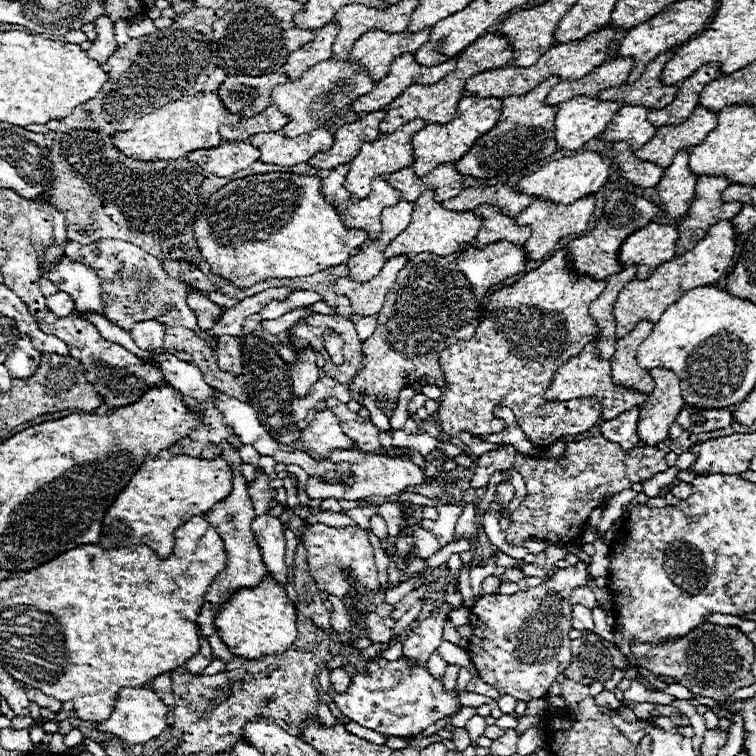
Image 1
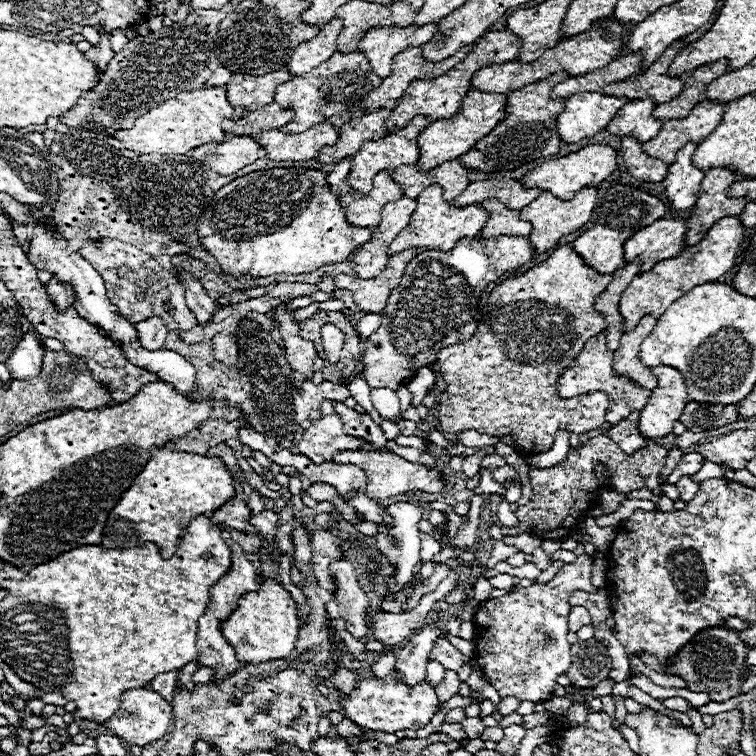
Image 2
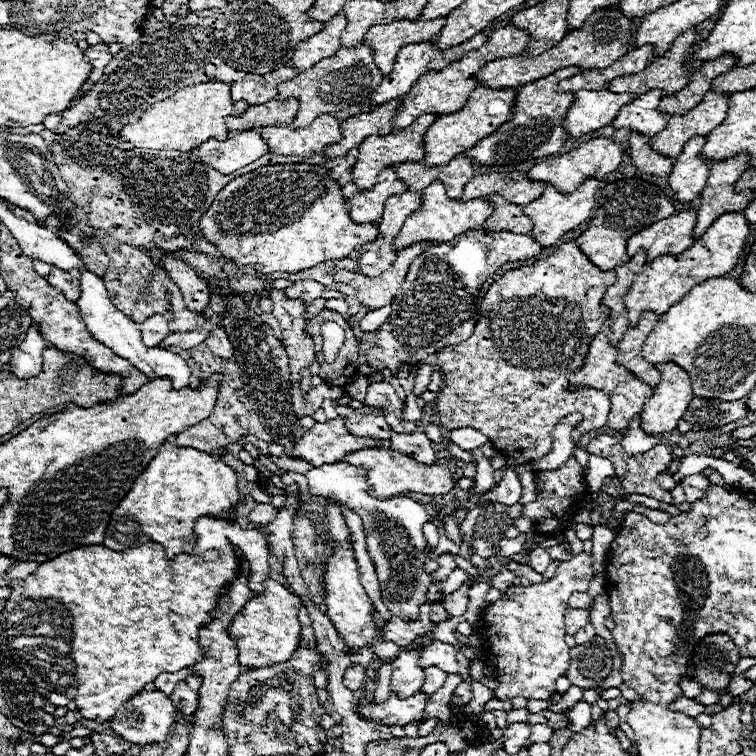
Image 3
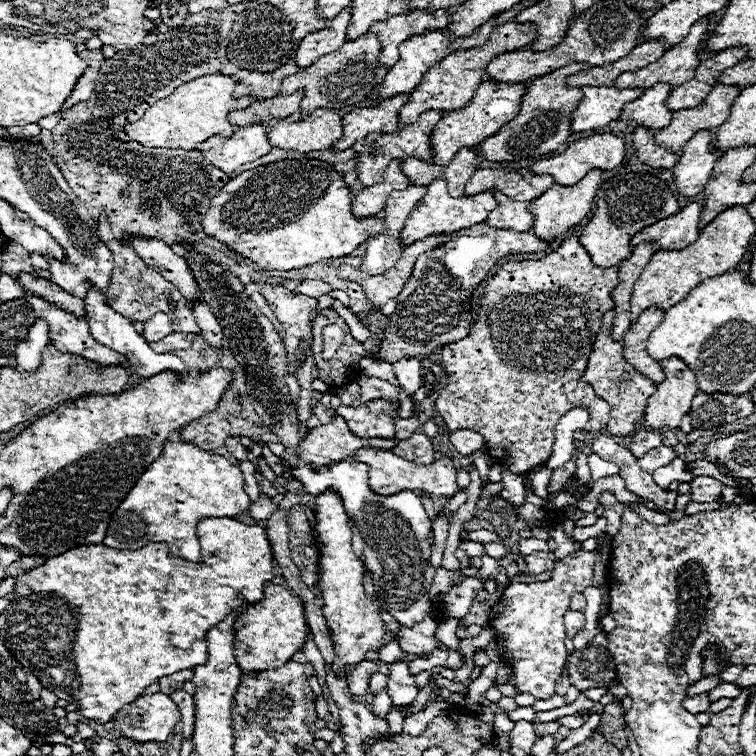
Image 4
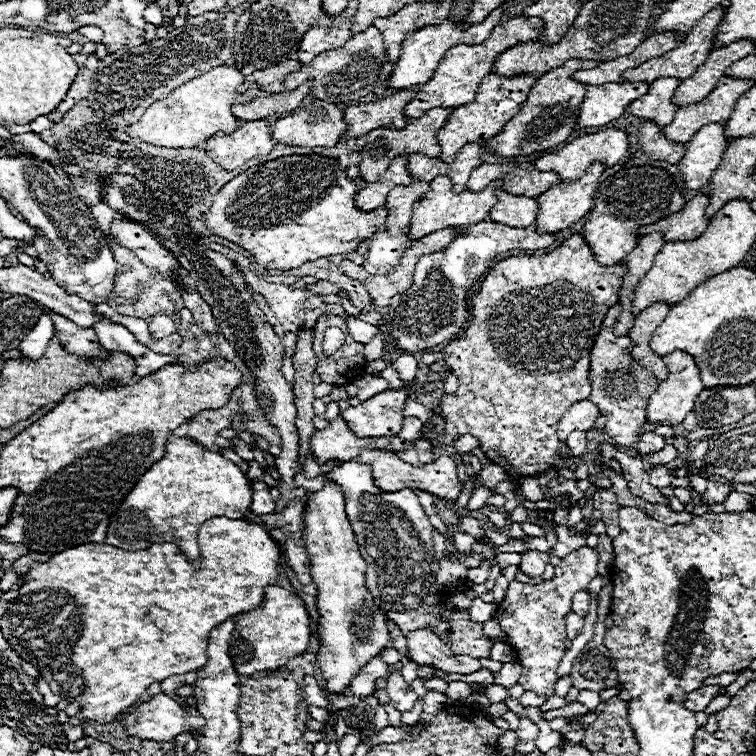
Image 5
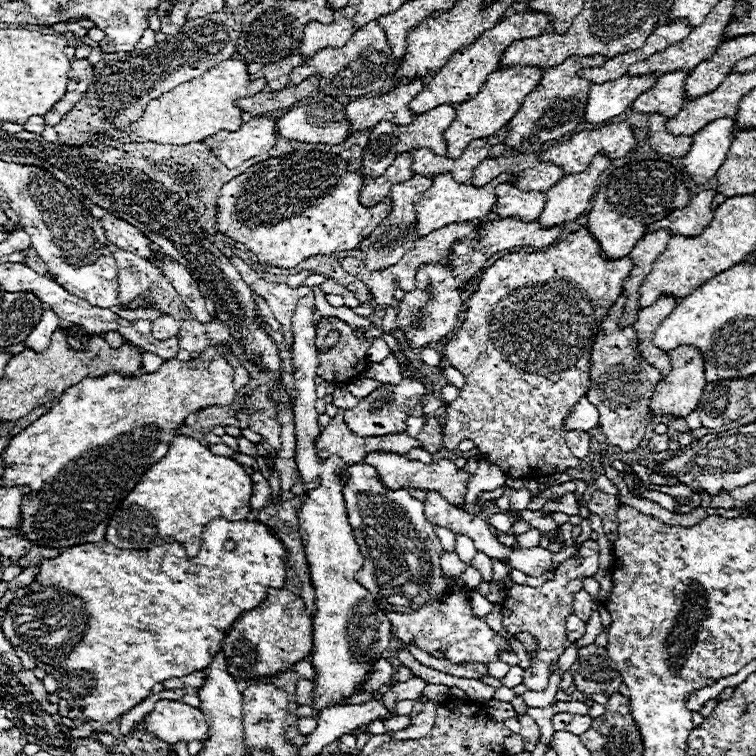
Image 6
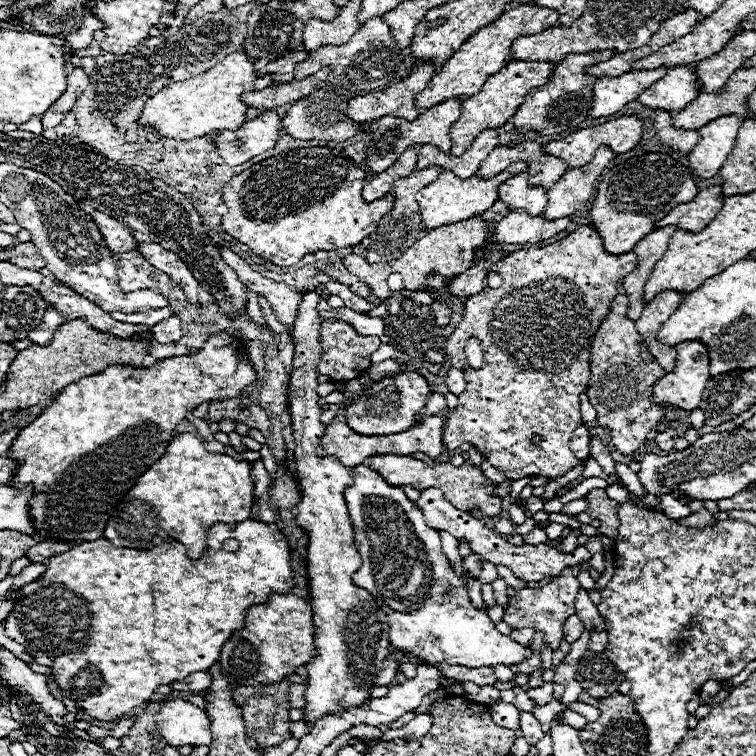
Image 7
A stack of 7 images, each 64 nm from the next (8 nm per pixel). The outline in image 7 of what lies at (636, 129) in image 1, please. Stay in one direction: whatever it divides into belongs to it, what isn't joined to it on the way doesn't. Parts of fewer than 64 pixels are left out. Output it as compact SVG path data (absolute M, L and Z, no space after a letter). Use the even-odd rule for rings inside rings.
M692 66L668 68L666 74L638 96L646 108L660 108L666 112L680 112L688 102L698 96L696 74Z

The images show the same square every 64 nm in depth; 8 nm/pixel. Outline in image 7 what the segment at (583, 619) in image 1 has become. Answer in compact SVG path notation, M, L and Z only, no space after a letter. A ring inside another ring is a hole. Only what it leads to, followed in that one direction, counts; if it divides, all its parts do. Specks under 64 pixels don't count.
M572 614L572 616L566 620L566 624L564 624L564 640L572 644L572 642L576 642L576 640L582 636L582 632L584 632L582 620L580 620L576 614Z

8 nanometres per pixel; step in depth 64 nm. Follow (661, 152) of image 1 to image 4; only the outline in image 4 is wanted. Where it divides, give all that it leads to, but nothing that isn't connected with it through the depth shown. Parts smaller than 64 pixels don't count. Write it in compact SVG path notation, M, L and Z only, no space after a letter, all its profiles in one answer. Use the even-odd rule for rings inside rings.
M716 84L700 106L672 114L670 124L656 132L656 144L670 152L680 152L696 132L718 128L728 118L732 102L742 90L744 88Z

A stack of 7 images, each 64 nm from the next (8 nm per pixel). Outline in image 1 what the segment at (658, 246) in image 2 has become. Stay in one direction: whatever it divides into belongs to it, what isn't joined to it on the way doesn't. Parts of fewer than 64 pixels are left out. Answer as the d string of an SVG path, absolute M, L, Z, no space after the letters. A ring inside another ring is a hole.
M650 222L648 226L630 234L618 252L622 266L636 266L636 280L646 280L658 264L674 258L674 244L678 238L676 226Z

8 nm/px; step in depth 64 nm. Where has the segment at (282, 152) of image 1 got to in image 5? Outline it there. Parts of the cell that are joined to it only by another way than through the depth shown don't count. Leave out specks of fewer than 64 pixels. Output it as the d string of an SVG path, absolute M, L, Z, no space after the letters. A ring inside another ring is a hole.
M304 98L296 112L276 120L272 124L272 138L274 142L288 144L288 146L302 146L302 148L332 148L342 140L342 134L346 132L344 112L328 102L314 102L312 98Z

